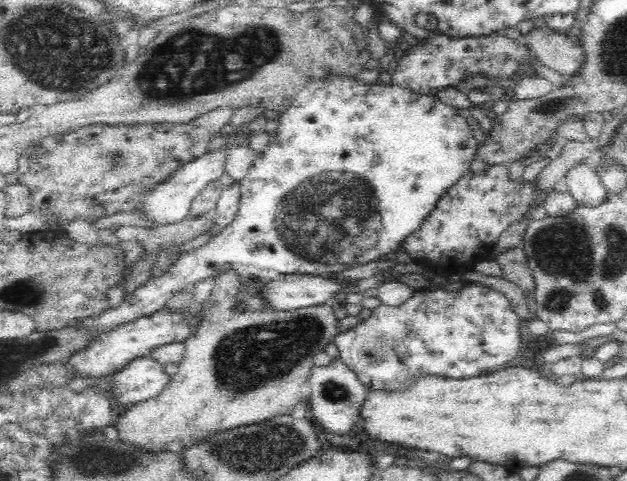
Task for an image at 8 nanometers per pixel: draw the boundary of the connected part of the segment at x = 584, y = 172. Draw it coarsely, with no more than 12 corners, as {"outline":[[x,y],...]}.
{"outline":[[588,160],[564,177],[576,203],[599,203],[607,192]]}

